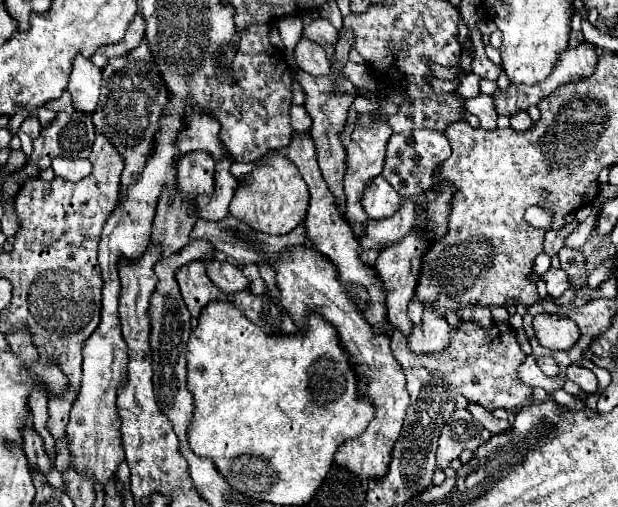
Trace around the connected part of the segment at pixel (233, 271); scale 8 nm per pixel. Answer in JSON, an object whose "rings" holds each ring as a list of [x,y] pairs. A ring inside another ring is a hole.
{"rings":[[[211,260],[205,264],[205,268],[207,268],[207,276],[211,278],[211,282],[217,284],[227,294],[235,294],[235,292],[249,288],[249,280],[235,264]]]}

